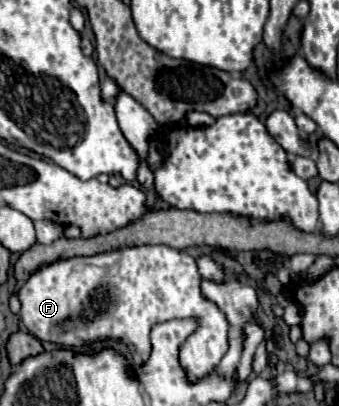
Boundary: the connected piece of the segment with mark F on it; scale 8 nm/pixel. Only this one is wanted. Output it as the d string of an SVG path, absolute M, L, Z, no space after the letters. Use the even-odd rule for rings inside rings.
M168 245L120 247L92 257L56 261L32 273L18 293L22 303L20 319L44 343L80 349L84 341L112 337L132 347L142 363L152 353L150 331L154 325L172 319L194 319L198 327L180 345L180 367L188 383L196 383L216 371L228 351L228 319L216 303L204 297L200 283L196 261L186 251ZM76 323L82 323L84 331L74 331Z

